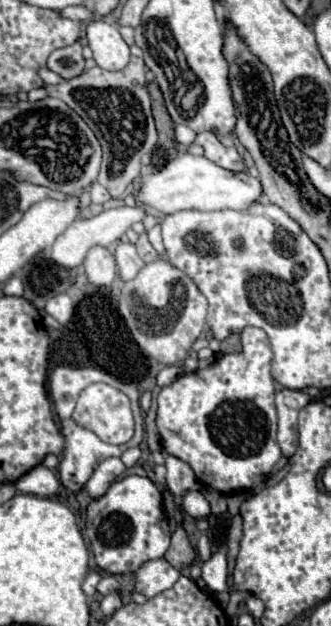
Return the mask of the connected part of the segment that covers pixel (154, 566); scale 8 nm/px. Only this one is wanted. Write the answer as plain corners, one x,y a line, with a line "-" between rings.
165,559
147,561
139,571
135,579
135,591
143,593
145,597
155,597
163,593
165,589
171,589
175,581
179,579
179,571
173,569

